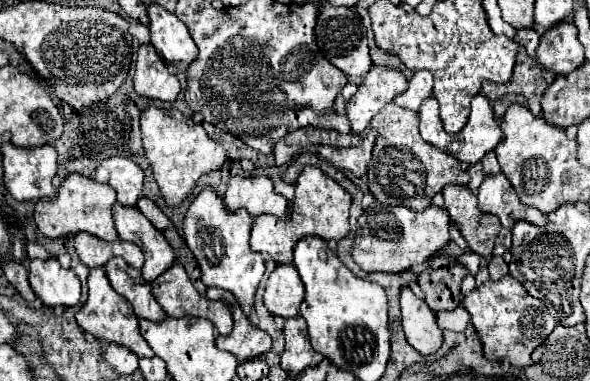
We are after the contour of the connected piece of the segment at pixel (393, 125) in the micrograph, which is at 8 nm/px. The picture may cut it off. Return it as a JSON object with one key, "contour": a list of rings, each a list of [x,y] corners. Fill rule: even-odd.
{"contour":[[[386,104],[382,112],[370,122],[370,128],[378,130],[378,140],[372,150],[372,160],[368,166],[368,188],[374,198],[390,206],[406,206],[414,212],[422,212],[430,206],[434,194],[438,194],[448,184],[466,186],[470,176],[462,170],[462,164],[450,154],[422,142],[418,134],[418,112]]]}

